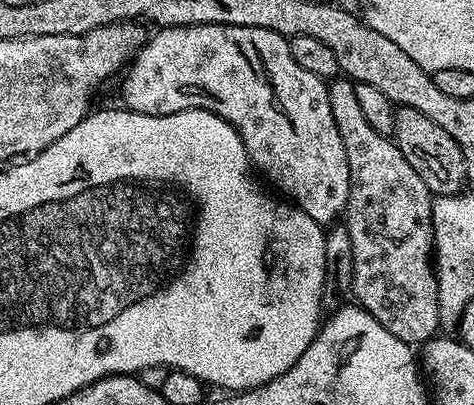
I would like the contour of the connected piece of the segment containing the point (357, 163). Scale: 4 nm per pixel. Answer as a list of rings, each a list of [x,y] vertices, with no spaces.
[[[339,77],[329,84],[332,117],[336,117],[336,129],[340,129],[340,141],[344,145],[344,153],[348,157],[348,169],[350,170],[350,199],[346,203],[344,212],[344,225],[348,229],[348,237],[352,237],[352,285],[350,290],[353,298],[358,298],[355,299],[357,306],[362,307],[368,313],[372,313],[372,317],[376,317],[376,321],[380,321],[380,325],[384,325],[384,329],[388,329],[388,333],[392,333],[392,337],[400,337],[400,341],[411,345],[425,345],[429,339],[435,338],[440,331],[438,322],[438,273],[436,259],[432,254],[434,249],[434,226],[432,225],[434,199],[430,194],[428,185],[424,185],[424,181],[420,181],[420,173],[416,173],[416,169],[412,169],[412,165],[408,165],[408,161],[404,161],[404,153],[400,153],[400,149],[394,144],[393,138],[376,133],[376,129],[372,129],[372,125],[368,125],[368,120],[365,119],[364,112],[360,110],[360,105],[356,101],[354,84],[353,79],[345,77]]]

